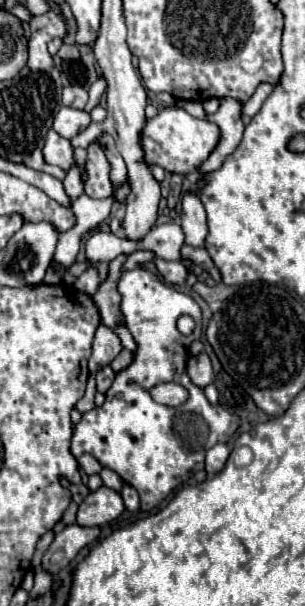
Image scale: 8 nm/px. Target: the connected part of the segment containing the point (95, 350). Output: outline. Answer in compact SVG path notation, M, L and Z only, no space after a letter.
M103 323L97 327L95 331L95 339L93 339L93 347L91 347L91 359L89 359L89 373L97 373L101 367L109 365L121 351L121 341L119 337L105 327Z

